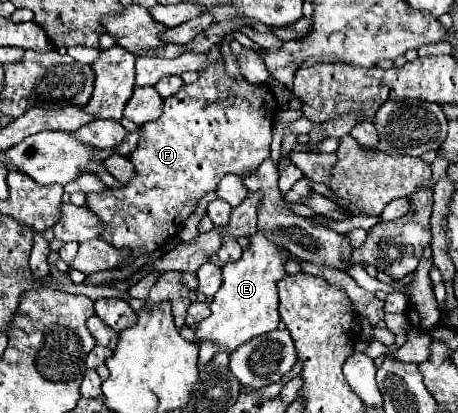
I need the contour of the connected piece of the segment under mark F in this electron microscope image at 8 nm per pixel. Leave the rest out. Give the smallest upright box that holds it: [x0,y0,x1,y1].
[87,44,279,266]

